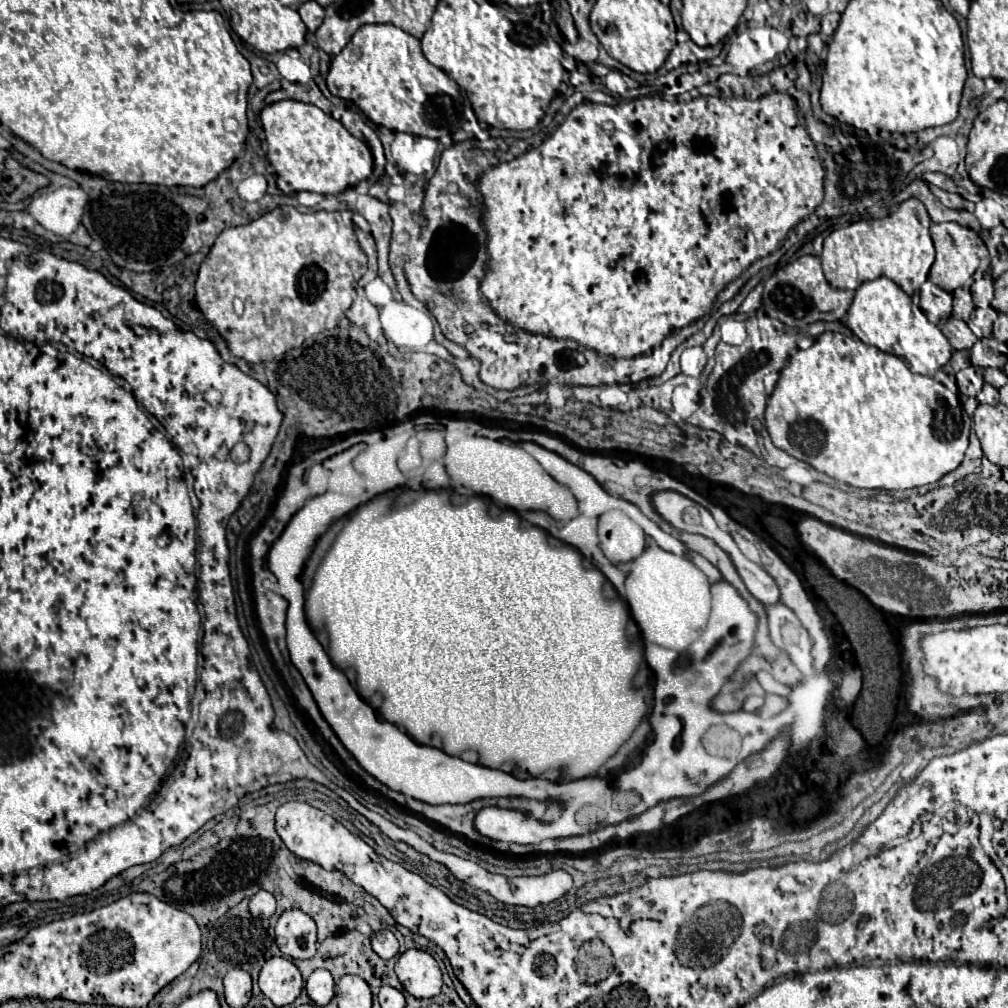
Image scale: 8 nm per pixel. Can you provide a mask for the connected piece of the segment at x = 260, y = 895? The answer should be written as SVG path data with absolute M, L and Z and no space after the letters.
M260 890L250 898L250 914L254 918L270 918L276 912L276 900L270 892Z

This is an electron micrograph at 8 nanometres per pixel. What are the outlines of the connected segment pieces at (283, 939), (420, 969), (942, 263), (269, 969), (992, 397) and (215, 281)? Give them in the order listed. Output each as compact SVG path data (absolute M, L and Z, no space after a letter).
M286 910L276 922L276 944L284 956L312 958L316 954L316 922L302 910Z
M406 950L396 962L396 976L414 998L434 998L442 988L442 972L436 960L422 950Z
M942 222L942 224L932 224L930 233L936 248L936 260L930 268L930 280L936 282L936 286L954 292L956 288L970 288L974 282L974 272L976 270L988 270L990 267L990 255L980 236L956 222Z
M274 956L262 966L258 986L262 994L276 1006L286 1006L300 996L302 976L300 970L292 964L292 960Z
M984 383L982 390L977 395L977 400L980 404L997 404L999 398L998 389L988 383Z
M280 206L274 208L272 212L266 212L258 220L252 220L246 226L236 226L236 228L226 228L210 248L208 256L204 258L198 278L196 278L196 306L204 314L204 318L220 332L224 342L228 344L228 350L232 356L242 358L250 364L258 362L270 362L276 356L302 346L302 342L314 334L320 334L322 330L328 330L336 326L336 322L344 316L344 312L350 308L354 296L356 296L356 282L364 276L368 270L368 258L364 250L360 248L356 234L354 234L354 222L352 222L352 212L350 210L338 210L338 212L298 212L294 206Z

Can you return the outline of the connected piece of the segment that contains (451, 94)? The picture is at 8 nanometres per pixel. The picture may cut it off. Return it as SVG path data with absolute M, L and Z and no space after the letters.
M392 24L362 26L352 36L352 40L346 44L346 48L332 58L326 82L328 82L328 90L334 96L354 102L370 122L374 122L378 126L386 126L392 132L406 132L406 134L440 140L442 136L452 134L452 126L460 118L458 108L456 108L456 104L460 104L458 100L462 96L458 84L446 72L432 66L424 58L418 38L410 36L408 32L404 32Z

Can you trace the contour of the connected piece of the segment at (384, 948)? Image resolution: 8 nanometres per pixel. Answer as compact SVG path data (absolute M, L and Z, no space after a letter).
M380 930L372 936L372 950L384 960L394 958L398 954L398 940L390 930Z

